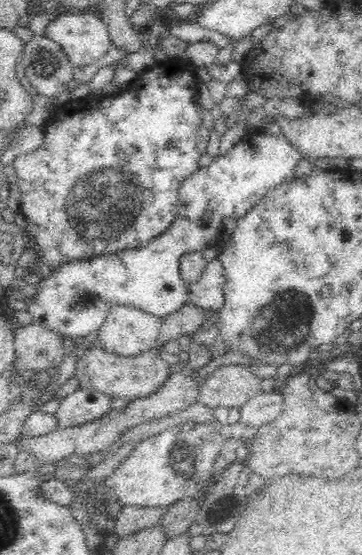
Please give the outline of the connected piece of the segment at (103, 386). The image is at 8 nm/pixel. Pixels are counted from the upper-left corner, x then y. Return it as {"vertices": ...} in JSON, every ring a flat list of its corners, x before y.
{"vertices":[[160,339,158,344,151,349,129,357,109,353,101,347,87,349,85,354,76,361,74,378,79,382,81,389,93,388,125,401,147,397,157,391,169,377,171,365,159,355,159,347,163,342,164,339]]}

